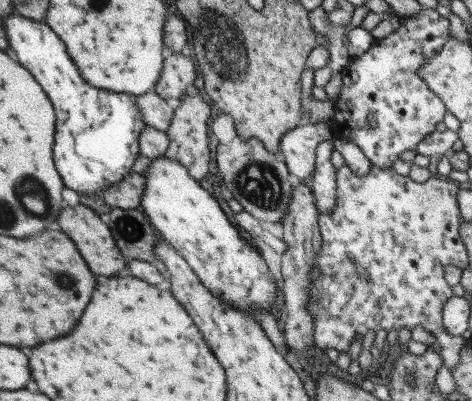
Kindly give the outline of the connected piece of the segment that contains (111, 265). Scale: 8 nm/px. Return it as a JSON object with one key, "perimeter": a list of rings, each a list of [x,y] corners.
{"perimeter":[[[64,203],[64,208],[60,212],[57,221],[60,224],[60,228],[62,228],[62,232],[74,242],[78,252],[94,274],[114,278],[114,276],[118,276],[120,271],[128,268],[128,259],[116,247],[110,228],[88,206],[79,203],[76,207],[72,208],[72,206]]]}

